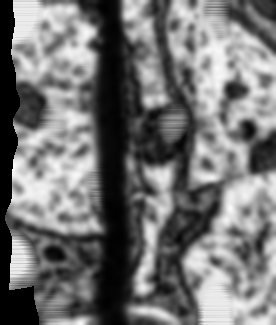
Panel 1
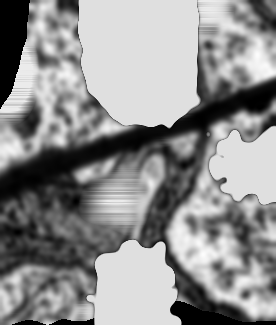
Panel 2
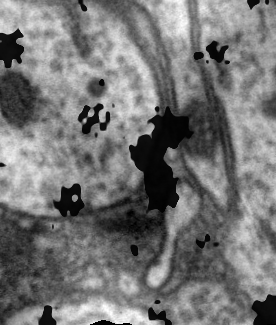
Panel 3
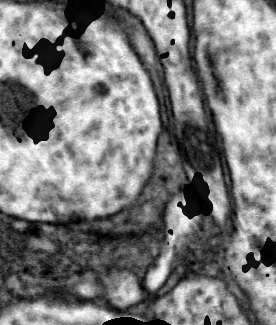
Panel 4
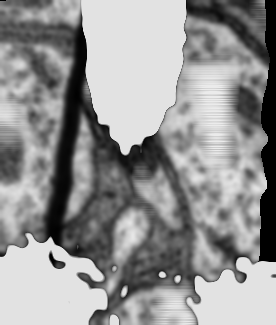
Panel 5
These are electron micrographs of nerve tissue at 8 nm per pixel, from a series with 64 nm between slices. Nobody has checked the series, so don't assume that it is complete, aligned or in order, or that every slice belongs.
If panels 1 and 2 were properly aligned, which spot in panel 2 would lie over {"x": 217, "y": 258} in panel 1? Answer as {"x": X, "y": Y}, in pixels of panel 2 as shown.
{"x": 190, "y": 218}

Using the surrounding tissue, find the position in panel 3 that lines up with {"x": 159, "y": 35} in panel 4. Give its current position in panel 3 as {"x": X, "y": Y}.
{"x": 162, "y": 23}

